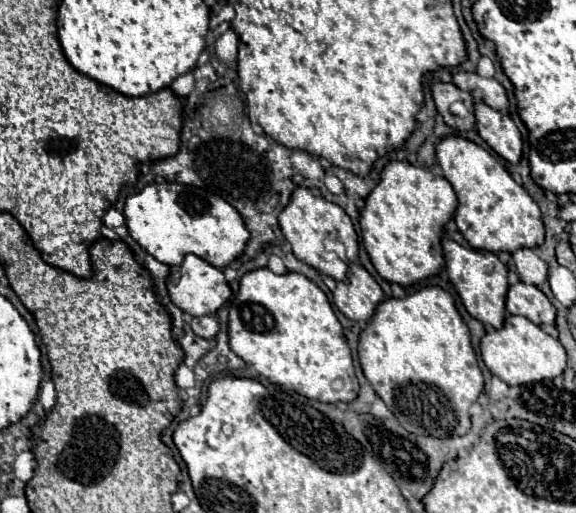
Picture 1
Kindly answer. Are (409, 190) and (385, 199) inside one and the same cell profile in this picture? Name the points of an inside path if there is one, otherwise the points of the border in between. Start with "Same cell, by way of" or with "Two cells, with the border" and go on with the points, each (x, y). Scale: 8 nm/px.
Same cell, by way of (397, 190)

